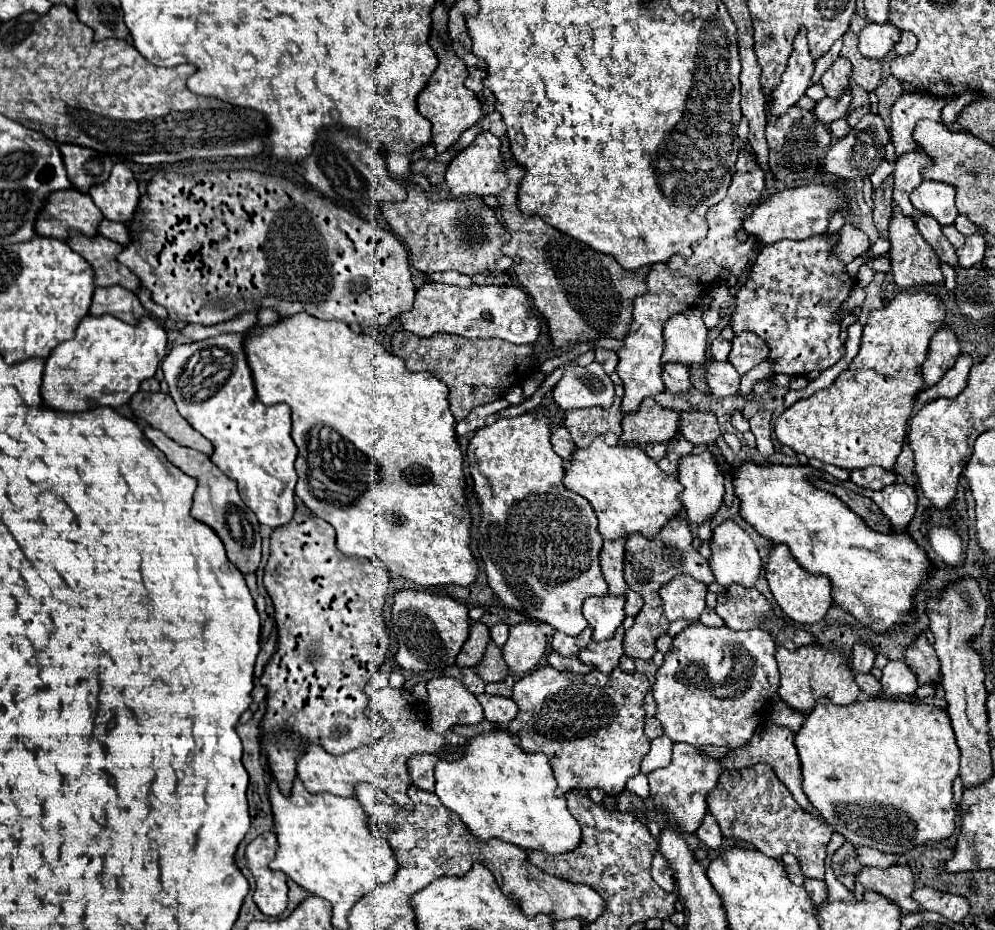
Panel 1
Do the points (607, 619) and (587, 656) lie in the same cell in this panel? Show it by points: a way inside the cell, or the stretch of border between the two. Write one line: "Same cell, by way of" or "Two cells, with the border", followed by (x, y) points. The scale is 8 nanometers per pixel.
Two cells, with the border (592, 639), (595, 642), (610, 640), (615, 635), (615, 630), (617, 630), (619, 626), (622, 626)

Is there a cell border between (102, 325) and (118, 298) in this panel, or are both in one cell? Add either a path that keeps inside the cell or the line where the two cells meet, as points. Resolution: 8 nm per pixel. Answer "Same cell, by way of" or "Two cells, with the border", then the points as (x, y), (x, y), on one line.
Two cells, with the border (88, 313), (91, 316), (110, 314), (132, 325), (138, 323), (141, 318), (152, 317)

